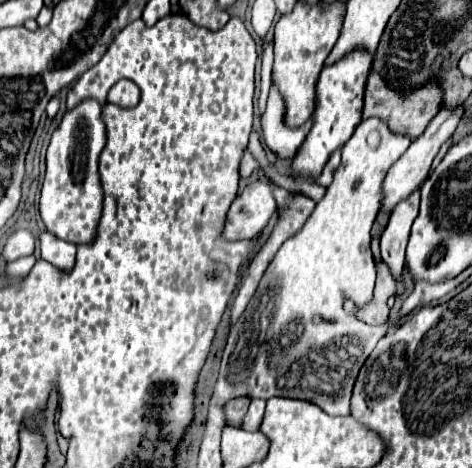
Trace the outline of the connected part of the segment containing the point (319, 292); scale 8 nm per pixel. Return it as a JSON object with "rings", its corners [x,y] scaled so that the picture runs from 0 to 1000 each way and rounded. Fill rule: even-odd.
{"rings":[[[773,254],[761,263],[761,271],[752,276],[752,284],[744,288],[744,297],[727,310],[722,327],[727,327],[727,340],[722,340],[722,353],[718,361],[710,365],[710,378],[706,378],[706,391],[693,400],[693,412],[689,421],[672,434],[667,451],[659,455],[659,464],[650,468],[646,485],[621,502],[617,511],[608,511],[587,545],[578,549],[578,558],[570,562],[536,639],[528,643],[519,669],[506,677],[506,686],[494,694],[489,712],[485,712],[485,724],[481,724],[481,737],[472,746],[472,771],[468,771],[468,788],[464,788],[464,810],[460,810],[460,823],[456,823],[456,835],[451,835],[451,848],[447,853],[494,853],[494,848],[511,848],[511,844],[523,844],[523,848],[549,848],[549,853],[570,853],[570,848],[621,848],[621,853],[646,853],[646,857],[659,857],[667,865],[676,865],[680,874],[689,874],[697,887],[739,887],[739,853],[744,853],[744,831],[748,831],[748,818],[752,818],[752,806],[761,797],[761,784],[773,776],[773,767],[782,763],[782,754],[790,750],[790,741],[799,737],[799,729],[820,712],[820,699],[794,699],[794,694],[778,694],[769,690],[765,682],[756,682],[748,669],[735,669],[727,660],[727,647],[731,639],[744,639],[761,660],[773,656],[786,639],[790,639],[790,613],[794,613],[794,562],[790,562],[790,545],[786,545],[786,532],[782,532],[782,519],[786,519],[786,485],[790,485],[790,472],[799,464],[799,451],[803,451],[803,429],[807,429],[807,387],[820,370],[820,361],[862,323],[871,297],[858,293],[858,288],[837,288],[820,276],[820,267],[803,254]],[[663,746],[663,810],[650,810],[650,801],[659,797],[659,771],[655,771],[655,754]]]}

